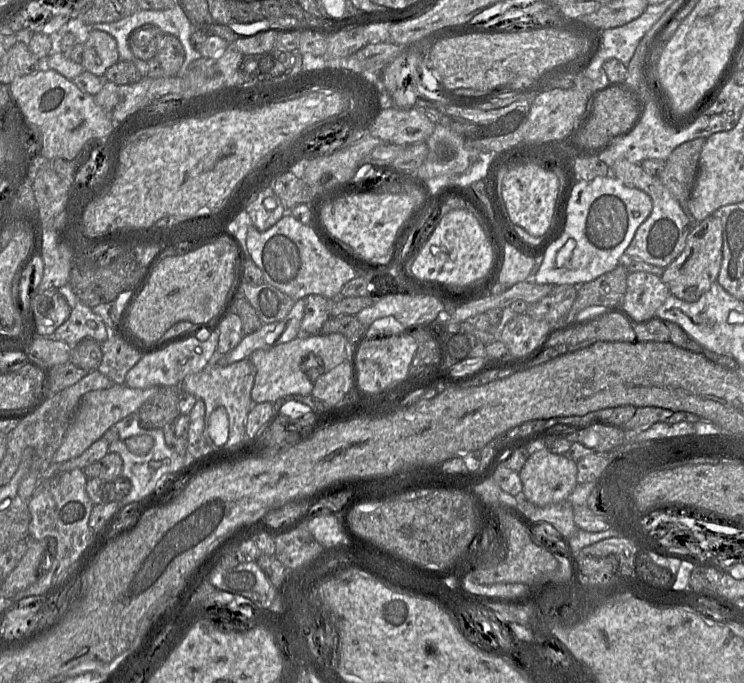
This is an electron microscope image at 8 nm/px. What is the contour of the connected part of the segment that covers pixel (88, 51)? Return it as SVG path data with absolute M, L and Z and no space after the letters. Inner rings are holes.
M92 30L83 44L82 65L85 71L104 76L106 70L119 61L116 40L100 30Z

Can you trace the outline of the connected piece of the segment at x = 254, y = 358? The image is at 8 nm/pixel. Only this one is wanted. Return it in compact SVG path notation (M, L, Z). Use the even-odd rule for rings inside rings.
M340 333L299 335L290 342L279 344L272 349L255 350L249 357L256 368L251 400L254 404L274 403L287 395L310 396L316 380L345 361L348 353L349 342Z

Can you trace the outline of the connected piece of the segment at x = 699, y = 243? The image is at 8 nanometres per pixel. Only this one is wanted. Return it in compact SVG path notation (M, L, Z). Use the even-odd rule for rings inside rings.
M709 216L693 225L683 251L664 270L662 281L677 298L695 302L717 281L722 263L722 224L719 218Z

